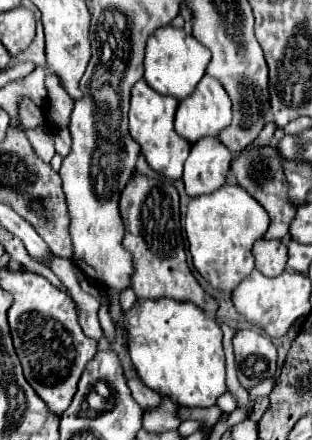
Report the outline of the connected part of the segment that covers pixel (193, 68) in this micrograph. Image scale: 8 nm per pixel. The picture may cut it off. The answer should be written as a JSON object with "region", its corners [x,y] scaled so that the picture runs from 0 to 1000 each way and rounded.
{"region":[[[538,57],[500,66],[468,98],[462,180],[500,211],[545,216],[583,230],[609,220],[609,211],[622,211],[641,180],[660,170],[667,143],[673,143],[673,116],[654,102],[622,93],[622,84],[596,80],[583,66],[558,66],[551,57]]]}

